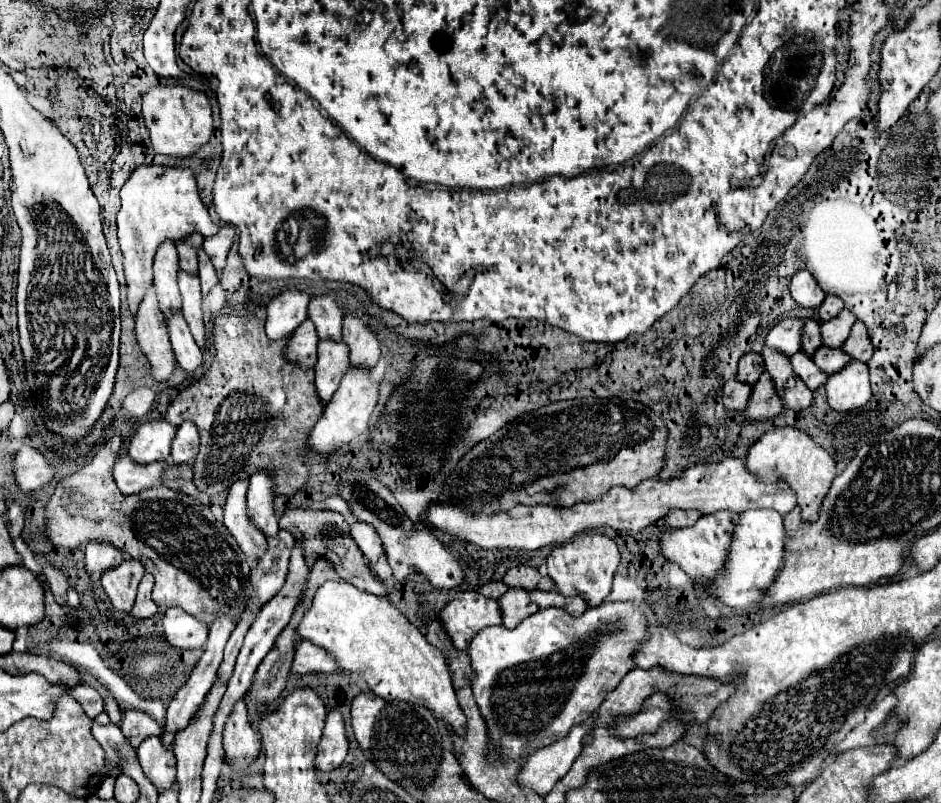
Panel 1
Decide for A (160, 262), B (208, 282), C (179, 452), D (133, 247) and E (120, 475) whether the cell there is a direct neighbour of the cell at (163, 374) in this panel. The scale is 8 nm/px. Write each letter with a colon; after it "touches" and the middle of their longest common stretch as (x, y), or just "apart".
A: touches (157, 300)
B: apart
C: apart
D: touches (142, 298)
E: apart

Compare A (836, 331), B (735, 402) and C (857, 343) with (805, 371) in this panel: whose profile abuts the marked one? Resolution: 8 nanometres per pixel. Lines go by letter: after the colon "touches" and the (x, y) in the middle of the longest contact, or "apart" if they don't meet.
A: apart
B: apart
C: apart

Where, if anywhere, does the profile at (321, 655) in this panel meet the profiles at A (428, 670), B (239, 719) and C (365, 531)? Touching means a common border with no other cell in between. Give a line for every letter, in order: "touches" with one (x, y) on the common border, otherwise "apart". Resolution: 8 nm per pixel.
A: touches (324, 650)
B: apart
C: apart

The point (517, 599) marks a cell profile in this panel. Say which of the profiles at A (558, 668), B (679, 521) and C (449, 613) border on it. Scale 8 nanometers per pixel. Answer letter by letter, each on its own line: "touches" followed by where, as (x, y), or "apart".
A: touches (521, 620)
B: apart
C: touches (500, 611)

